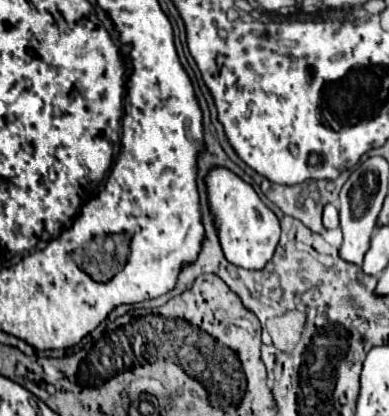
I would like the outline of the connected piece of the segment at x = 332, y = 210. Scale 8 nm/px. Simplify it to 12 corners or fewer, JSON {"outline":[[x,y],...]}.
{"outline":[[324,206],[322,222],[328,230],[338,228],[338,208]]}

